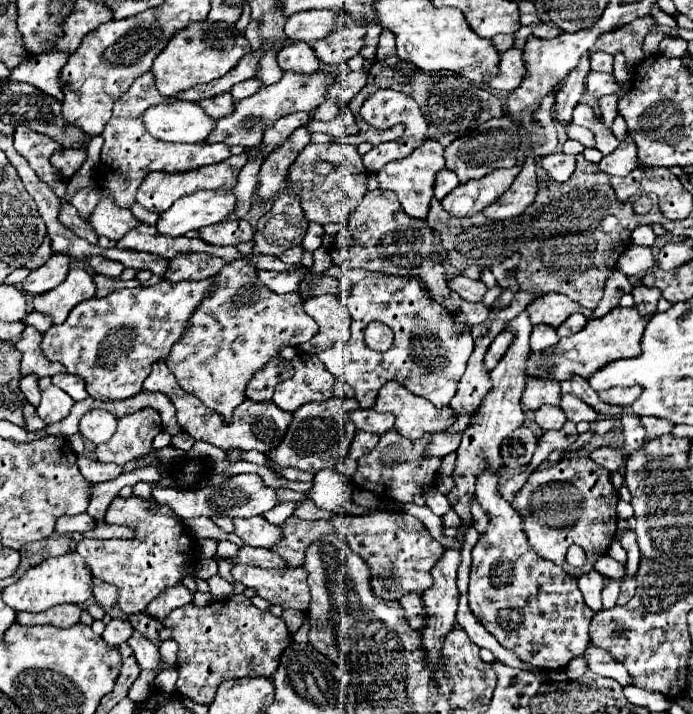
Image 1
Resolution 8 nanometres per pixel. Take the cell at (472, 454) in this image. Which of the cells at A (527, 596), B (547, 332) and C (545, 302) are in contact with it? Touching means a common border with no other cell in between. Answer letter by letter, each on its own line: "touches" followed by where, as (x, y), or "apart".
A: touches (484, 471)
B: touches (529, 338)
C: touches (529, 317)

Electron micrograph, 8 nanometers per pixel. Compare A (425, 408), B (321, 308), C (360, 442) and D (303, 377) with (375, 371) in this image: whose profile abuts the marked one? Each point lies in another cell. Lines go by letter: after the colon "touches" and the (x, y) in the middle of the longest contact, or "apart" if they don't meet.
A: touches (408, 391)
B: touches (349, 329)
C: apart
D: touches (325, 366)

